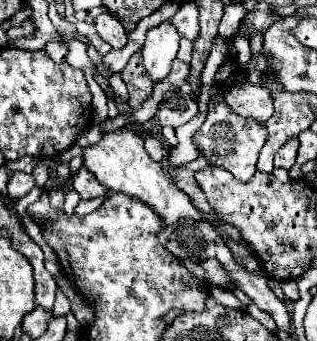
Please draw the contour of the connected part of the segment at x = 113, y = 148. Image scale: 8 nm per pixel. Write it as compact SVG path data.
M121 128L115 132L109 132L101 138L99 144L83 148L83 158L85 158L85 168L109 190L113 192L123 192L133 198L139 198L147 206L151 206L165 224L173 224L179 218L201 218L199 210L189 202L189 196L181 190L171 188L167 182L163 168L151 160L147 150L143 148L143 138L137 136L135 132Z

